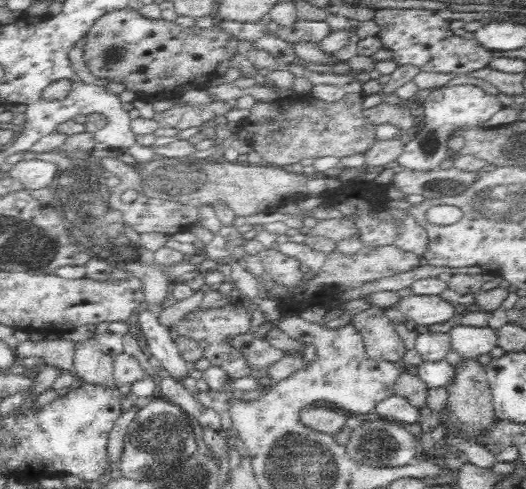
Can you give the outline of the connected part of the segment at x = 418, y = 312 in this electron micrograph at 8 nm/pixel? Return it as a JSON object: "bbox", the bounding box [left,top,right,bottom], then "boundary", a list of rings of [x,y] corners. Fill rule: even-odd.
{"bbox":[398,294,454,326],"boundary":[[[412,294],[400,298],[398,309],[410,325],[431,326],[453,318],[454,305],[437,296],[417,296]]]}

